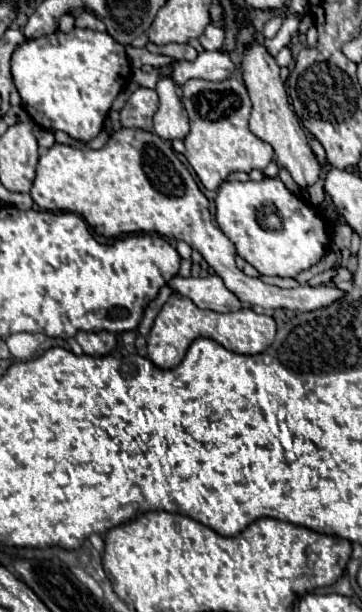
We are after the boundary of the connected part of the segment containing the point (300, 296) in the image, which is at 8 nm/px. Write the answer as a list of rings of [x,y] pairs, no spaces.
[[[120,129],[100,151],[76,149],[70,145],[50,147],[40,155],[30,197],[42,211],[70,211],[82,215],[86,223],[104,237],[142,231],[186,241],[192,249],[202,253],[206,263],[218,277],[222,277],[226,287],[248,307],[314,311],[344,295],[344,291],[328,285],[298,285],[294,289],[280,289],[244,275],[234,265],[232,241],[212,223],[208,199],[198,189],[194,177],[188,173],[178,155],[172,155],[172,145],[154,133]]]

